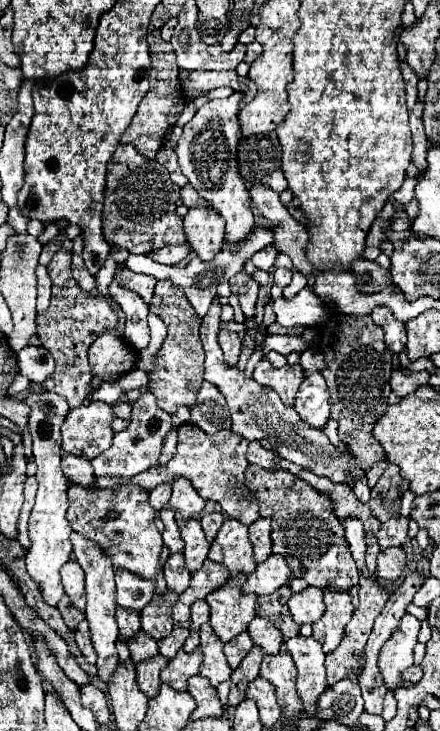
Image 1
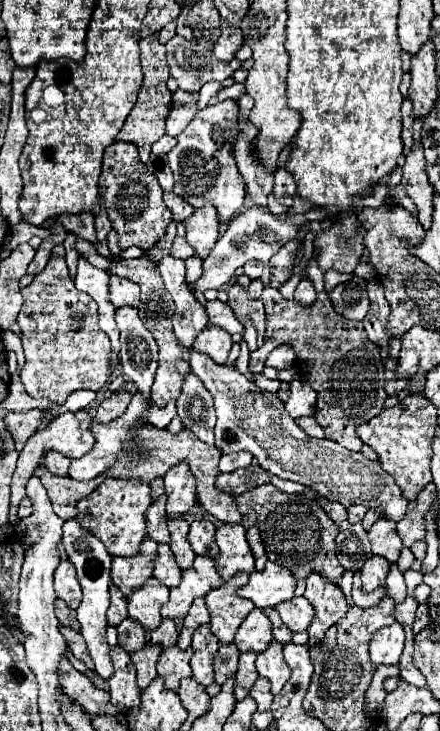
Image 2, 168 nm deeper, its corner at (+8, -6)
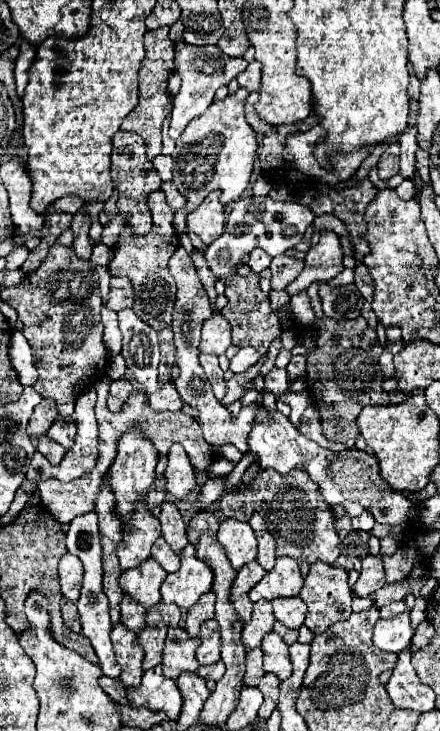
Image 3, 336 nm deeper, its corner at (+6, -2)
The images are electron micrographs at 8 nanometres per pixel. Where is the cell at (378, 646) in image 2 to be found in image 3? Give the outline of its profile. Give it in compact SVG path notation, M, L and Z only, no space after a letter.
M402 612L394 618L380 618L374 626L374 646L384 652L402 652L408 648L414 630L410 626L410 614Z

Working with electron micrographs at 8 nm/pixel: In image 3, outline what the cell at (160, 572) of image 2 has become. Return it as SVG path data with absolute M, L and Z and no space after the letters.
M160 536L154 546L152 546L152 558L158 560L166 572L176 572L180 568L180 558L178 554L166 544L166 540Z

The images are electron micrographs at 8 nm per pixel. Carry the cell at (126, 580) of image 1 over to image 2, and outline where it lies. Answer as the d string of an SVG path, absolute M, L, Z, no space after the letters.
M146 538L140 546L140 554L134 558L114 558L112 560L112 582L128 598L132 590L138 590L148 578L152 578L154 562L158 558L158 544Z

